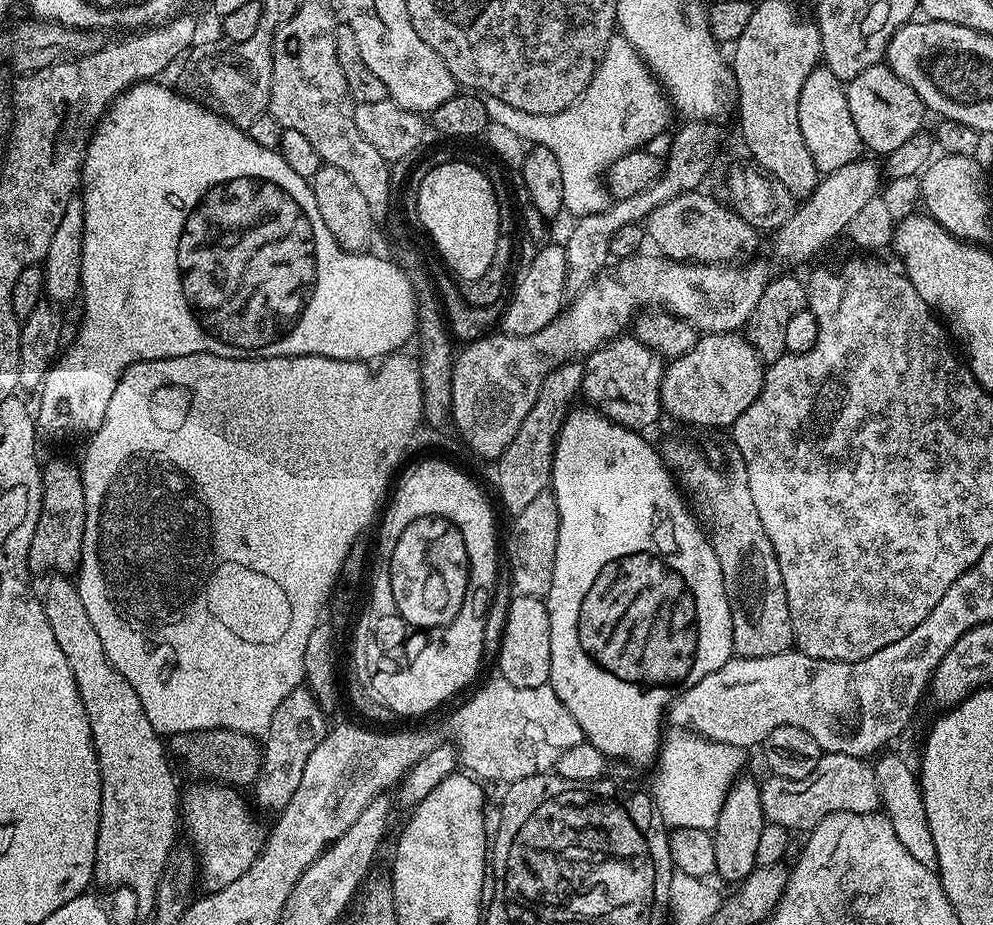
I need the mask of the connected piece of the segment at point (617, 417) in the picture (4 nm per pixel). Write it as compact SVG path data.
M621 334L617 336L603 348L591 352L583 361L583 366L584 377L581 379L580 392L583 398L585 396L588 399L585 401L591 407L600 411L606 418L613 420L615 424L621 424L641 434L647 433L649 431L647 428L652 428L659 422L660 416L662 417L660 387L666 364L659 354L646 347L641 340L636 339L635 335Z

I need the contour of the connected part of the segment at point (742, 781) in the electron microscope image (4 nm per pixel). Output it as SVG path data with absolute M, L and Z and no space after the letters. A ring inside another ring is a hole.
M748 774L741 775L726 794L722 814L718 814L718 822L712 832L717 877L721 876L722 879L729 880L732 886L736 886L754 871L758 866L758 838L762 835L765 823L760 784L752 781Z

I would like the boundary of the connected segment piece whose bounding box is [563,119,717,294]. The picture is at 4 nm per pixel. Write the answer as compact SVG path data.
M689 119L675 133L667 159L663 161L660 177L646 190L638 190L638 194L630 194L630 198L612 200L606 210L598 214L581 216L575 221L568 240L563 241L566 254L566 270L568 271L568 292L581 292L587 284L592 283L610 264L610 238L614 230L622 230L622 226L640 224L647 221L648 216L658 206L670 202L670 198L678 198L684 192L699 189L708 172L708 162L716 150L716 127L712 122L701 122Z

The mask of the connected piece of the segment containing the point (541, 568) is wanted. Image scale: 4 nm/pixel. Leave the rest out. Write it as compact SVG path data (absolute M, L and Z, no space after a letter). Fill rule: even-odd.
M550 490L535 495L526 510L511 517L512 529L508 532L508 572L512 575L515 591L521 596L547 597L554 578L554 558L558 554L558 506L556 496Z

